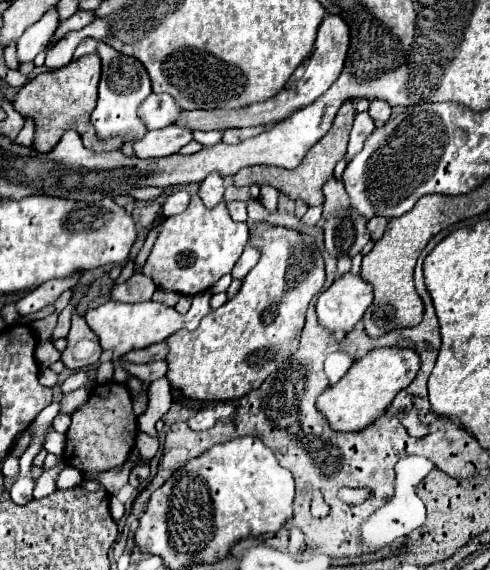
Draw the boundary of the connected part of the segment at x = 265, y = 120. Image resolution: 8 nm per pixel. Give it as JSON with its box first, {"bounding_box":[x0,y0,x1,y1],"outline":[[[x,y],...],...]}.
{"bounding_box":[176,16,350,130],"outline":[[[326,16],[318,28],[318,38],[314,42],[314,50],[310,56],[294,70],[282,92],[278,92],[274,98],[246,106],[242,110],[192,110],[182,112],[176,120],[178,126],[190,128],[190,130],[228,130],[228,128],[244,128],[244,126],[260,126],[260,124],[272,124],[274,120],[284,120],[296,110],[312,104],[316,98],[320,98],[340,76],[346,60],[350,44],[350,32],[348,24],[340,16]]]}

